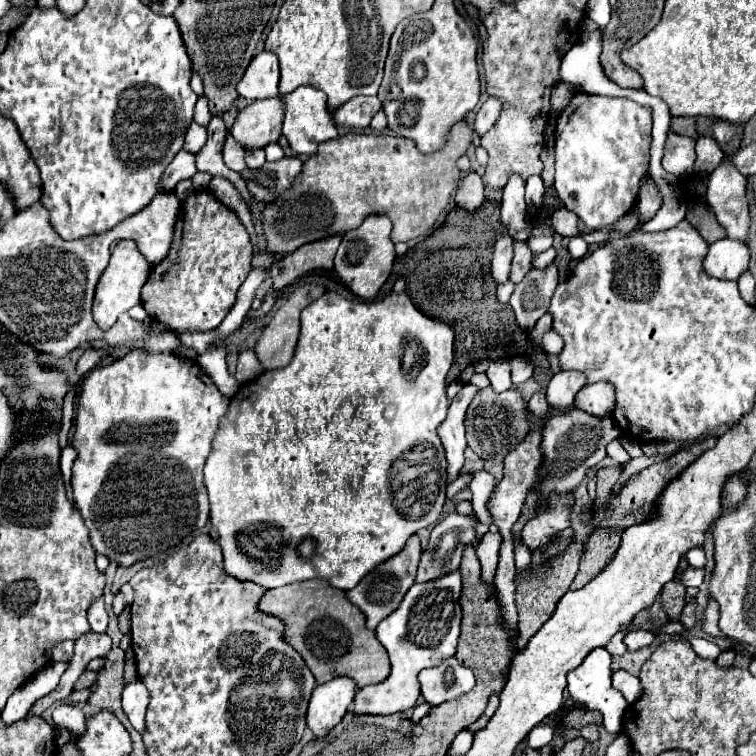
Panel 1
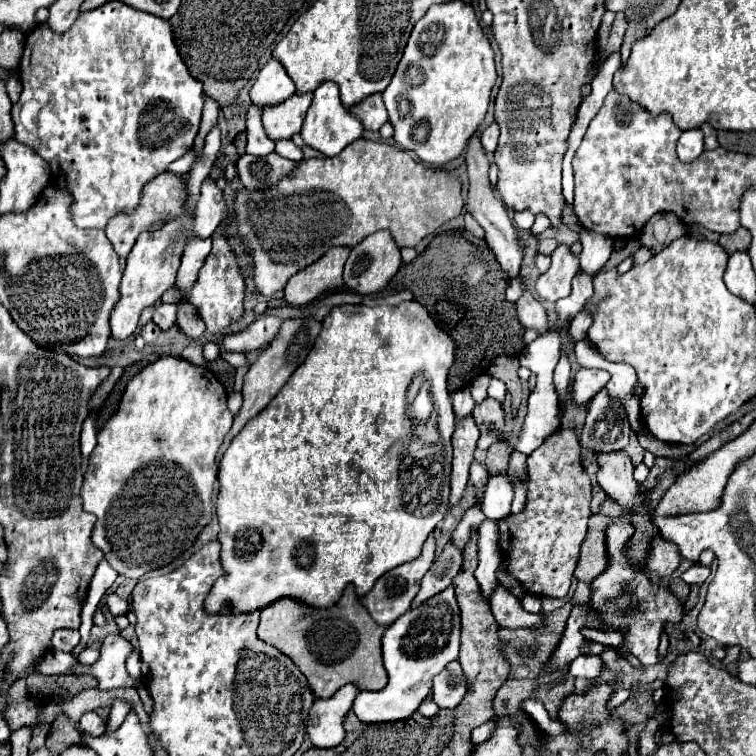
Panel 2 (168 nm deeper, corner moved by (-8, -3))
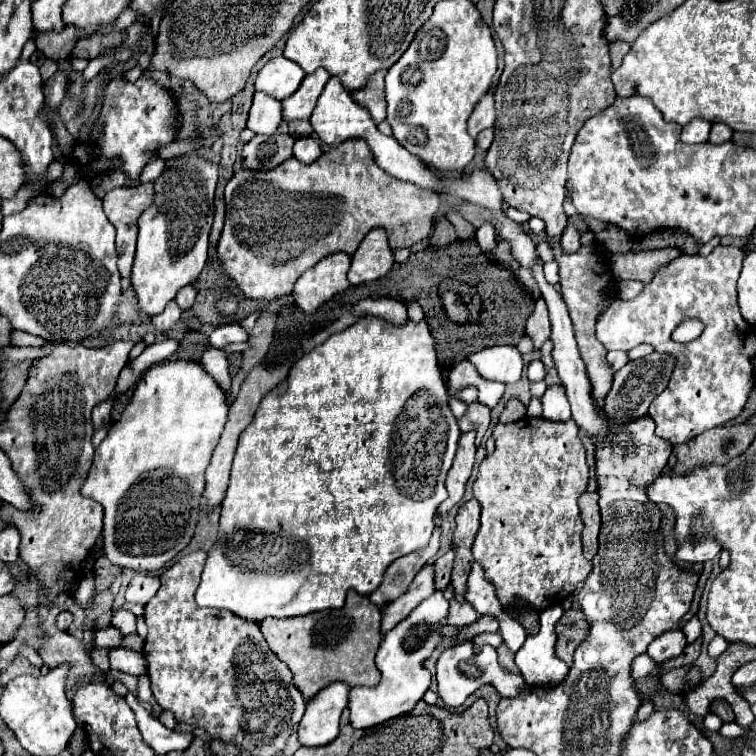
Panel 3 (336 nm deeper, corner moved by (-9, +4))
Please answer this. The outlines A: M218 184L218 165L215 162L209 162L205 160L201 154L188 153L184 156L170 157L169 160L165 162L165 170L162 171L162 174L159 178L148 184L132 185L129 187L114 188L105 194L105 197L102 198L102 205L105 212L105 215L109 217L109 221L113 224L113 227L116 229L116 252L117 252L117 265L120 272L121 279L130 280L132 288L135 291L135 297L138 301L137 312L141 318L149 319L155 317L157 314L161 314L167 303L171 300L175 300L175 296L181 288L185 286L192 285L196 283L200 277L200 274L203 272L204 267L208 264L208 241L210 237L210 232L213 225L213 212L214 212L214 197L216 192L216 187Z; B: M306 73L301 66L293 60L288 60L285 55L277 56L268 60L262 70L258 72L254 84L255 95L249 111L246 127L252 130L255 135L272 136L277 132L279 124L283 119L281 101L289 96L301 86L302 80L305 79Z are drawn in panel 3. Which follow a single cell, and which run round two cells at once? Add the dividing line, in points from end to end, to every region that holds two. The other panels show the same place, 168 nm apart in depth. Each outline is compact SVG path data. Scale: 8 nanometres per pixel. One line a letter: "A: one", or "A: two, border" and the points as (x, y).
A: two, border (154, 181), (153, 200), (137, 219), (137, 237), (130, 279)
B: two, border (255, 91), (267, 92), (280, 101)

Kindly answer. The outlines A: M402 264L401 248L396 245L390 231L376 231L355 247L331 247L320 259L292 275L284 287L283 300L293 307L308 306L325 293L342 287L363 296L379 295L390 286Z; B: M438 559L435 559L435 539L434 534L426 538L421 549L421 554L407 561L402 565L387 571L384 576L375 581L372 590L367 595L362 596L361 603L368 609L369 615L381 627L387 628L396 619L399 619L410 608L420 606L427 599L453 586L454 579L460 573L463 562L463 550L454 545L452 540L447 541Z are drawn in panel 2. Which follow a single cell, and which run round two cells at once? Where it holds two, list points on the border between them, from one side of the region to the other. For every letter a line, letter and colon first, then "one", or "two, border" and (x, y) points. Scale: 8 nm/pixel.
A: two, border (351, 248), (342, 269), (342, 283), (344, 286)
B: two, border (435, 559), (423, 575), (419, 589), (411, 602), (411, 607)

